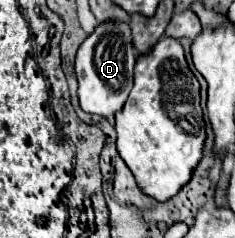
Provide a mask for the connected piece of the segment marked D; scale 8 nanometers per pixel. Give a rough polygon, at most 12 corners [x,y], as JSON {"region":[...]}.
{"region":[[105,20],[75,56],[79,104],[109,118],[133,88],[129,22]]}

